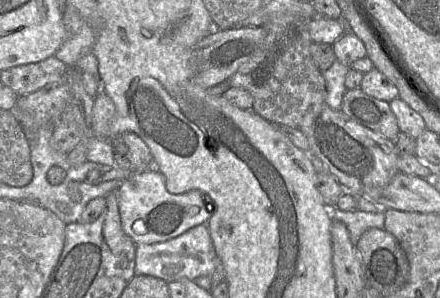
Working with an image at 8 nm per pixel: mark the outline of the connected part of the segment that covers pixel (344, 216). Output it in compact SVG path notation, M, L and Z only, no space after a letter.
M336 207L330 208L332 219L345 223L351 242L356 246L361 235L370 228L385 229L384 212L342 211Z

